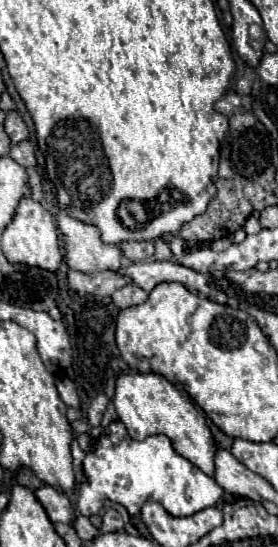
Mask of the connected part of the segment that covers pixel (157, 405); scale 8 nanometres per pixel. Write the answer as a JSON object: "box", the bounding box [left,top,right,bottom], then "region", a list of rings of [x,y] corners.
{"box":[112,370,214,474],"region":[[[138,370],[120,372],[116,378],[116,394],[112,398],[118,418],[128,428],[128,434],[134,440],[144,440],[152,434],[166,434],[172,440],[174,450],[188,458],[206,474],[214,474],[214,438],[204,422],[204,414],[164,376],[160,374],[142,374]]]}

